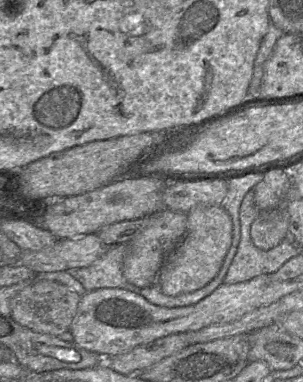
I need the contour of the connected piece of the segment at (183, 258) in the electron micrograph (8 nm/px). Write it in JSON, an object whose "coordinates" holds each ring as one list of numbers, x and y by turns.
{"coordinates":[[198,205,187,213,187,231,180,244,162,265,156,286,167,296,197,291,220,271,232,244,233,224,223,206]]}

